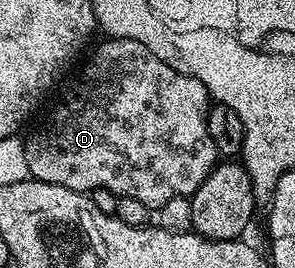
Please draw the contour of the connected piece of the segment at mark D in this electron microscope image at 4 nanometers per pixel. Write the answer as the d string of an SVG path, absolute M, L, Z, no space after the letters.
M108 37L85 59L84 66L80 69L80 77L74 78L69 83L64 98L49 111L48 118L32 134L23 138L27 166L31 176L42 183L54 183L58 187L70 187L70 191L78 191L83 194L87 194L93 189L105 189L117 199L122 197L139 199L142 203L146 203L148 209L155 211L162 207L162 203L170 203L170 199L175 197L191 198L192 193L198 191L198 187L202 187L202 183L216 168L218 154L214 139L208 130L209 110L208 92L206 87L202 87L202 83L198 79L174 71L174 67L162 63L162 59L158 59L158 55L154 55L154 51L150 51L150 47L142 47L142 43L134 43L134 39Z

